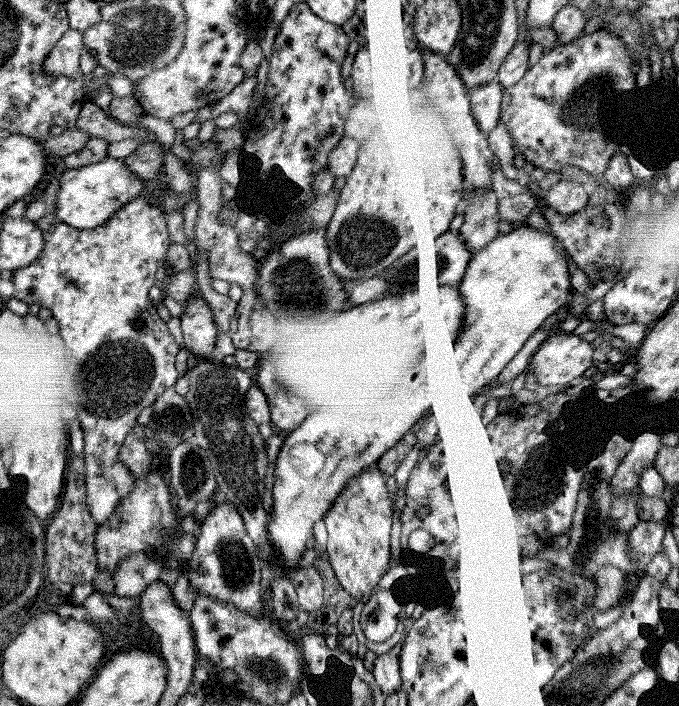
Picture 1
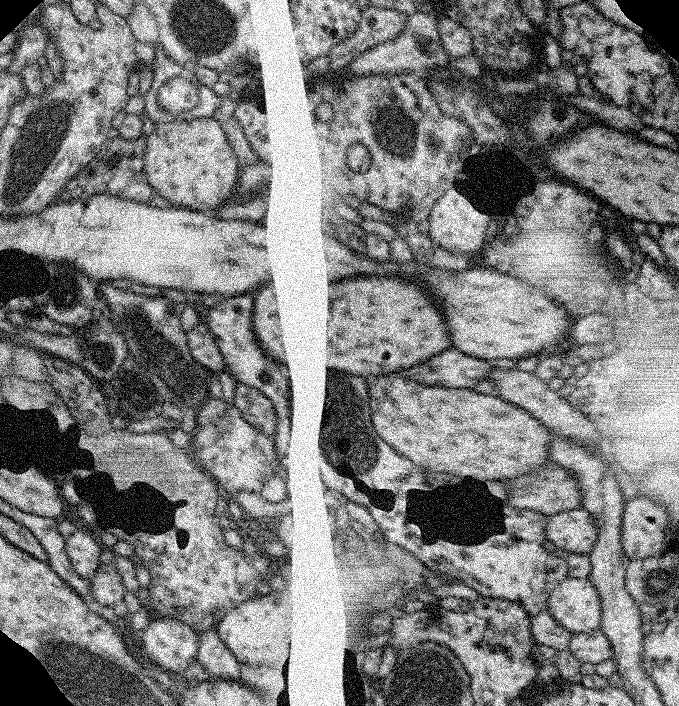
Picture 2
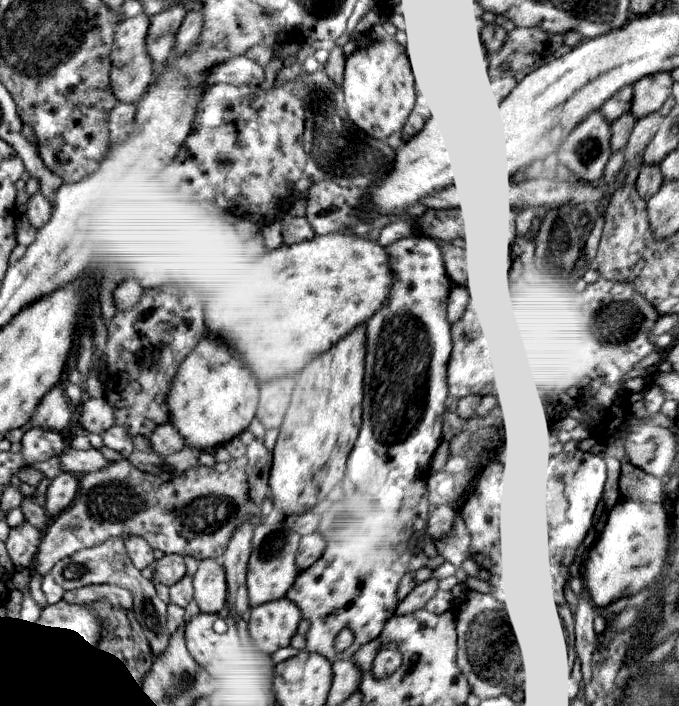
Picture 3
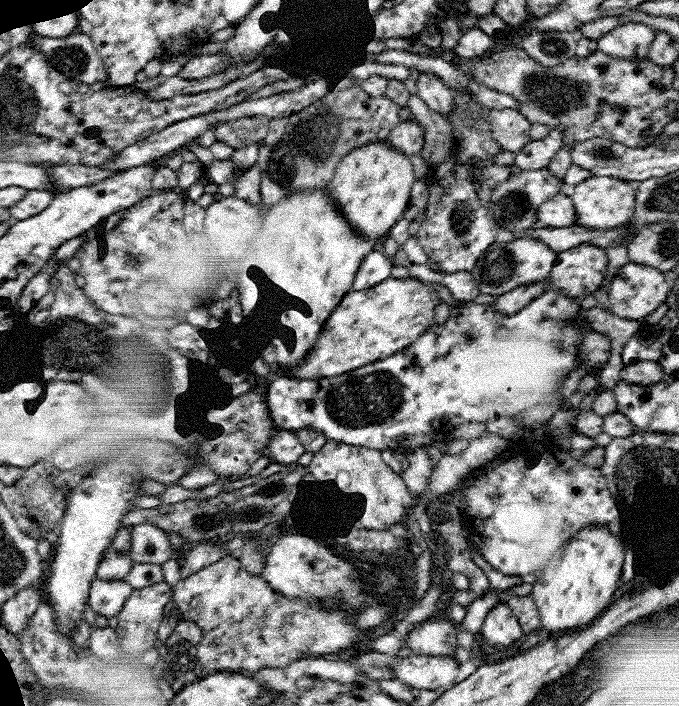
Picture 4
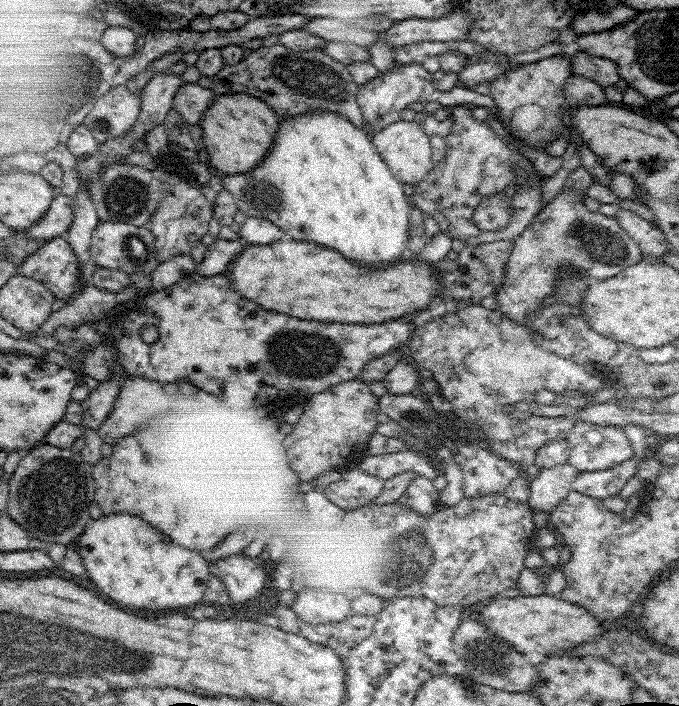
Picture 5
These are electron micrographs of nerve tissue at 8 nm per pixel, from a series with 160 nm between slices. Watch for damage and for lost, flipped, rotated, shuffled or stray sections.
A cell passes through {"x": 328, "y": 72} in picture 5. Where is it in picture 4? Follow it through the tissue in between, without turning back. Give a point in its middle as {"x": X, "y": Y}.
{"x": 303, "y": 151}

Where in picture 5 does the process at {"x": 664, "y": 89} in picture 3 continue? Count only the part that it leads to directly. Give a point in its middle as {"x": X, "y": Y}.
{"x": 601, "y": 484}

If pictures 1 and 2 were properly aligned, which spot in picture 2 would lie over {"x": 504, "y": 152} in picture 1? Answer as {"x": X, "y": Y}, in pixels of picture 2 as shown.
{"x": 588, "y": 392}

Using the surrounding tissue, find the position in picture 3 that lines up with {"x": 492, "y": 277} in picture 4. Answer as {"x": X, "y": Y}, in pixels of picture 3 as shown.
{"x": 276, "y": 546}

